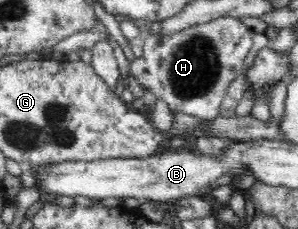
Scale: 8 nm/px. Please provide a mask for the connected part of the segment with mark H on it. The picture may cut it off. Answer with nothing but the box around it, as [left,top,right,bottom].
[131,16,253,120]

